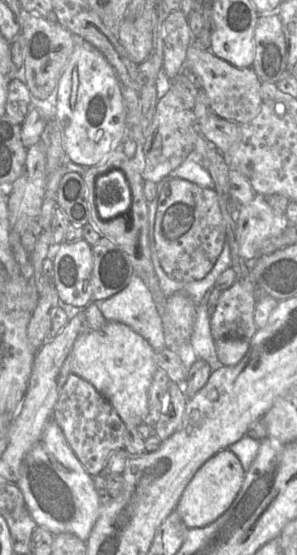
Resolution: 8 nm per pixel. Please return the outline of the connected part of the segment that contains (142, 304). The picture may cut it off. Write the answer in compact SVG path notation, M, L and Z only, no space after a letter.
M133 275L128 285L104 301L93 301L106 321L116 321L131 327L154 350L166 348L162 319L152 295L143 280Z

